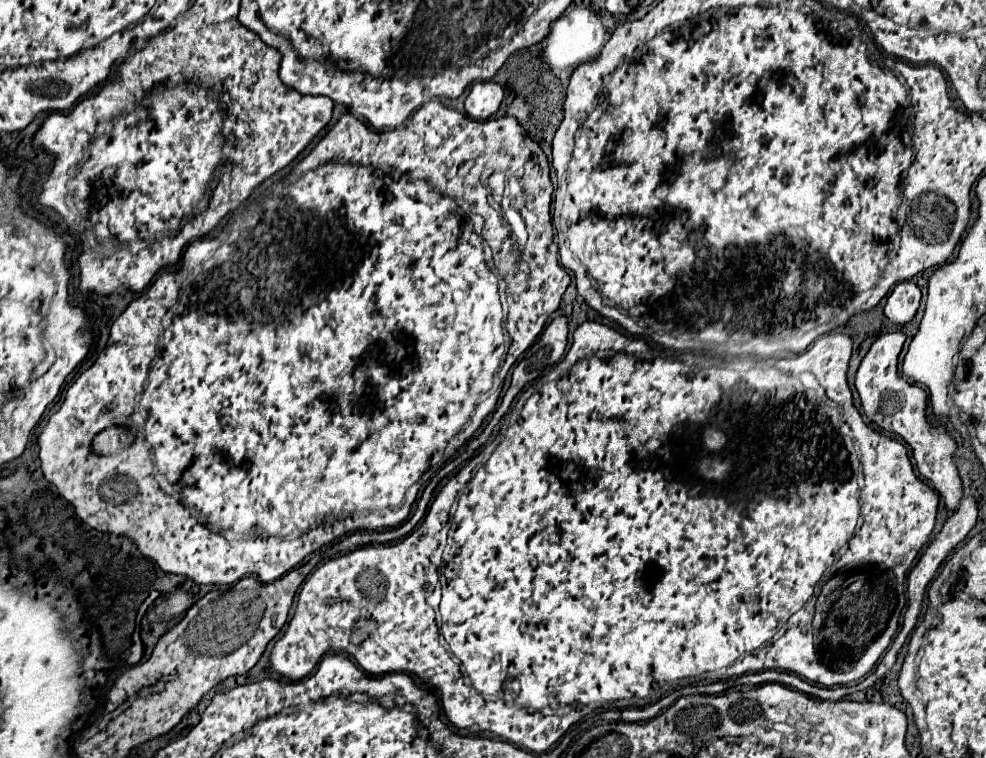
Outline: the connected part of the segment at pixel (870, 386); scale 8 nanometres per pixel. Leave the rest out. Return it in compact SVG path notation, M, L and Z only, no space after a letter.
M892 332L892 334L880 336L860 362L860 368L856 372L856 390L860 394L864 414L878 428L882 428L884 432L890 432L894 436L900 436L912 448L912 456L916 460L916 466L918 466L918 472L922 474L922 478L930 480L932 488L946 500L946 506L950 508L950 512L956 512L960 508L960 500L964 498L962 480L960 480L958 470L952 462L956 442L948 436L948 432L944 428L928 424L924 390L908 384L898 374L898 354L902 352L902 346L904 346L902 332Z

